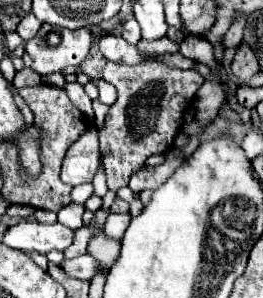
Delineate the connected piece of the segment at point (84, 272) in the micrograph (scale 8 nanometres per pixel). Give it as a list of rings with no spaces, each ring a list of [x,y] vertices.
[[[81,255],[81,257],[75,257],[75,259],[63,259],[61,263],[61,269],[69,275],[69,277],[75,277],[75,279],[93,279],[95,275],[95,259],[91,255]]]

